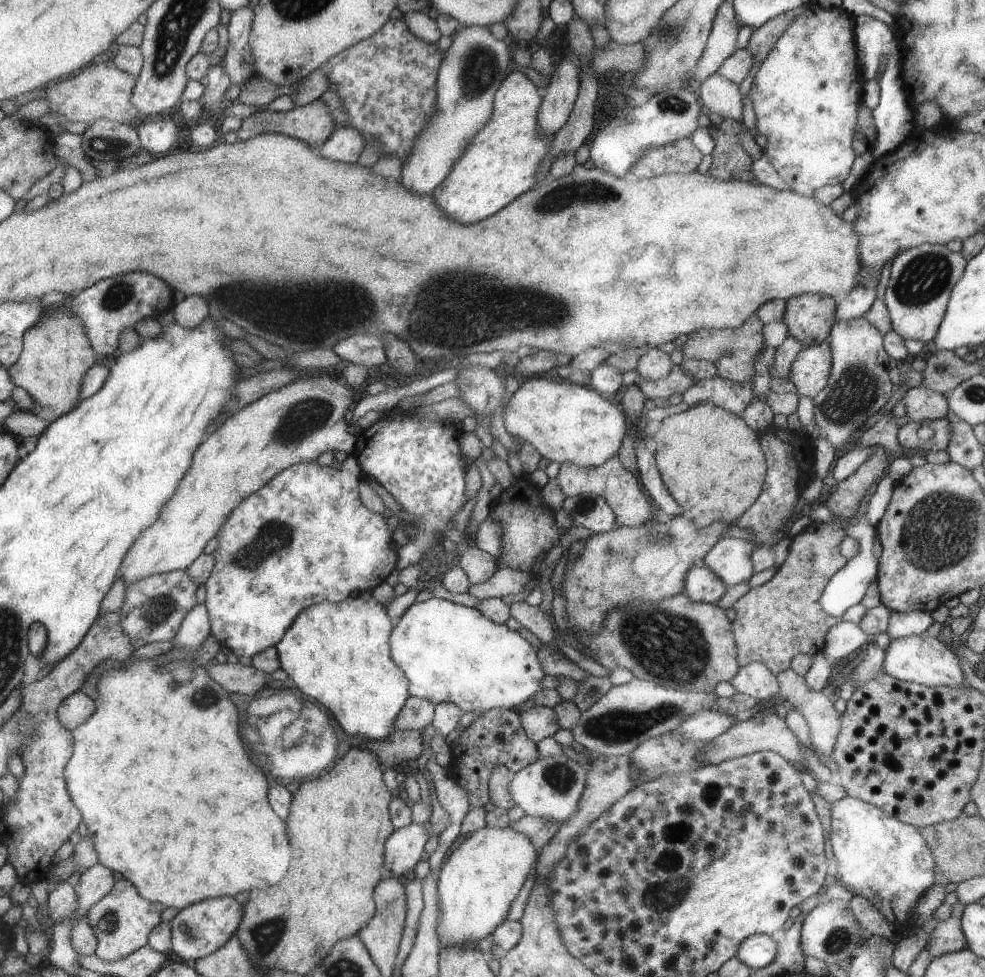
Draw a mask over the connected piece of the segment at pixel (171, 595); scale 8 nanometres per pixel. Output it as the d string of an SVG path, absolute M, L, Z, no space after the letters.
M184 570L168 571L144 577L125 585L121 604L121 631L131 640L145 643L171 641L179 629L181 620L196 606L195 584Z

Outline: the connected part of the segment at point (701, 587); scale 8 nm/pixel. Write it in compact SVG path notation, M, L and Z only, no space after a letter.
M695 564L689 568L688 574L685 574L683 592L693 602L714 604L727 589L724 581L705 565L697 566Z

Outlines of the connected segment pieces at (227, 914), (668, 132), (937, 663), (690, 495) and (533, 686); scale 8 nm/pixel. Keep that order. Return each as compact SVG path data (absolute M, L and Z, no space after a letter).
M221 896L209 898L187 905L179 910L171 924L170 950L175 952L181 960L197 960L213 953L223 946L229 938L233 937L239 918L241 918L241 906L233 900L233 896Z
M675 85L654 93L648 102L639 108L631 108L625 116L617 120L613 126L607 122L591 140L589 160L595 169L605 173L614 174L618 177L627 177L627 170L651 148L665 146L673 140L678 140L691 135L695 128L695 118L699 114L697 98L685 90L677 90Z
M924 634L895 640L890 639L885 648L882 672L902 681L919 683L929 687L959 688L959 686L966 684L965 676L959 668L959 660L957 660L954 651L946 648L935 637L927 637Z
M709 402L688 407L660 419L660 426L652 435L652 440L655 442L653 458L656 458L657 470L665 488L681 506L681 516L691 520L697 528L705 528L713 522L733 524L760 496L766 462L763 462L763 451L759 448L755 432L745 426L739 414L735 416L735 413L717 408Z
M434 596L423 602L413 601L408 605L407 610L398 618L397 626L393 628L392 633L389 634L389 654L392 656L393 662L396 663L402 671L404 671L405 676L409 678L409 694L417 698L422 698L427 700L432 705L439 703L451 703L459 707L459 710L463 714L468 712L487 712L488 710L493 710L496 708L505 708L505 710L514 710L517 712L517 708L525 703L535 692L539 692L539 678L543 676L541 672L541 666L537 662L537 656L535 656L535 648L529 644L527 640L523 640L517 632L511 632L503 624L495 624L491 620L487 620L487 617L484 614L481 614L479 610L473 607L467 607L459 603L453 603L447 601L447 599L439 599Z

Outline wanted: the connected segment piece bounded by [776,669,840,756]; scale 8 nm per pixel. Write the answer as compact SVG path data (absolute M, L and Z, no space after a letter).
M791 669L782 670L779 674L776 674L776 679L778 694L786 698L787 705L793 706L807 723L809 727L808 741L811 742L813 750L819 756L830 756L840 729L840 715L833 708L832 698L824 695L821 691L811 690L806 685L803 676L799 676L797 672L793 672Z

